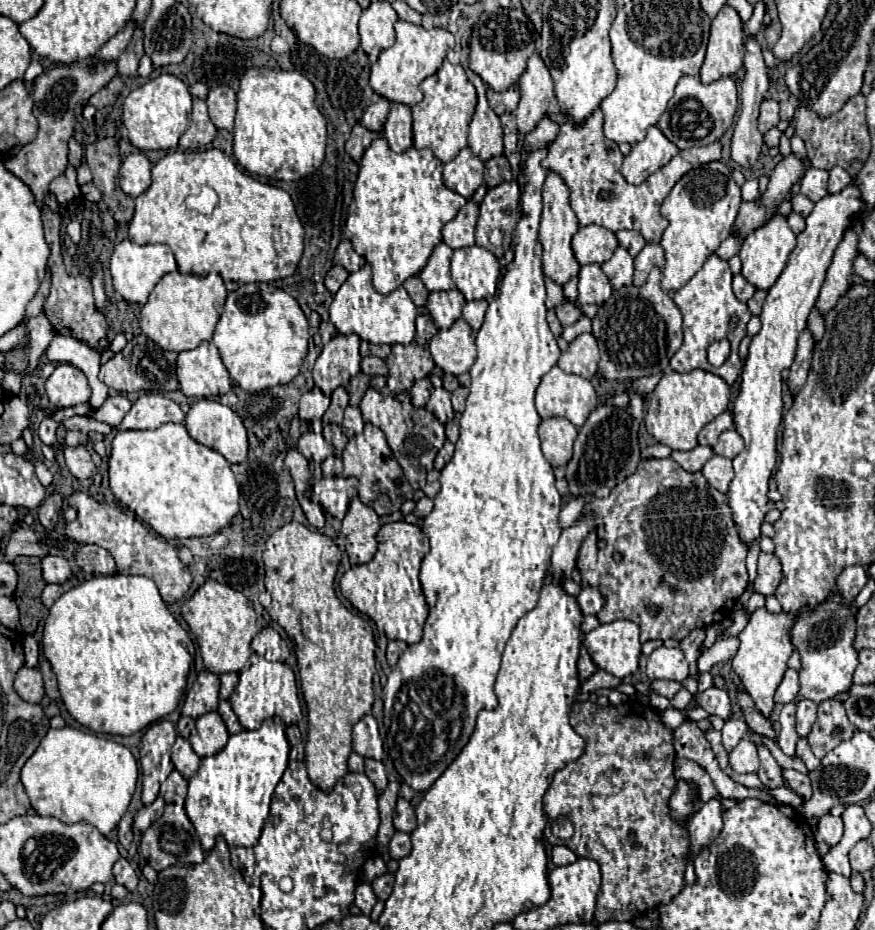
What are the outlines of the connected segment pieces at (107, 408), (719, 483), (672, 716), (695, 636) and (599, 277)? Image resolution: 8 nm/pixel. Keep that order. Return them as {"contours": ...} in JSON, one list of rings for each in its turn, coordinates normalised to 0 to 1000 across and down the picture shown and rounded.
{"contours":[[[[125,424],[120,434],[109,443],[109,452],[120,454],[125,458],[136,458],[141,447],[147,443],[150,430],[141,424]]],[[[815,490],[801,505],[801,510],[808,514],[808,518],[819,525],[822,529],[831,529],[835,516],[838,516],[838,501],[835,495],[829,490]]],[[[765,761],[765,763],[758,763],[753,770],[755,770],[758,778],[762,778],[765,783],[776,783],[776,781],[781,778],[781,774],[783,774],[781,766],[776,766],[776,763],[769,763],[769,761]]],[[[794,675],[781,690],[778,690],[778,699],[783,701],[783,708],[785,708],[785,712],[787,712],[787,718],[790,718],[790,727],[792,729],[797,729],[797,718],[794,718],[794,712],[797,712],[797,708],[799,708],[799,703],[801,703],[801,699],[799,699],[799,695],[801,695],[801,690],[803,690],[803,686],[806,686],[806,677],[803,675]]],[[[669,284],[662,290],[662,318],[664,327],[689,327],[698,318],[701,310],[685,284]]]]}

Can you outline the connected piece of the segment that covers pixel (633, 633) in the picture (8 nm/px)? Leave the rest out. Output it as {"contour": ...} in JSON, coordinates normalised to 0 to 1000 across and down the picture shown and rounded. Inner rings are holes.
{"contour":[[[721,667],[685,671],[680,677],[666,684],[666,695],[671,697],[682,718],[705,729],[723,725],[730,716],[730,673]]]}

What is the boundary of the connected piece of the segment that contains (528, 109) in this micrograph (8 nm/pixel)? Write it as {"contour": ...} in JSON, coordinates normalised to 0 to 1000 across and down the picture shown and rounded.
{"contour":[[[609,58],[602,67],[602,75],[593,84],[595,108],[589,118],[591,138],[595,144],[611,140],[616,129],[627,120],[632,112],[632,86],[616,58]]]}

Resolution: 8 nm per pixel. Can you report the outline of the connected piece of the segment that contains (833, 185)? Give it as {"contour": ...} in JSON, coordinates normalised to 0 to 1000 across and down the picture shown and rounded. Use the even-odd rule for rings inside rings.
{"contour":[[[950,181],[947,183],[947,209],[957,209],[963,202],[968,202],[975,196],[975,191],[963,181]]]}

